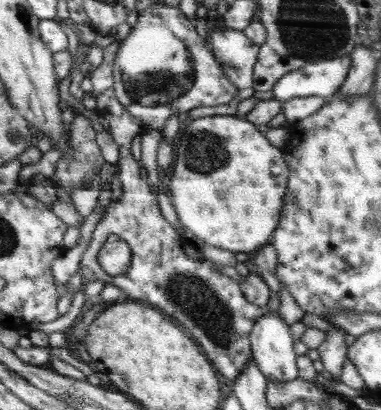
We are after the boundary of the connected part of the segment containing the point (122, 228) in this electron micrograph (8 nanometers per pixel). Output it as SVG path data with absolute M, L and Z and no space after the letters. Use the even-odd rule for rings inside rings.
M114 41L107 47L102 49L103 61L95 67L91 72L89 78L93 84L93 101L91 105L100 112L101 117L108 122L110 126L111 136L114 142L118 144L120 151L120 158L117 162L119 164L119 177L122 182L122 196L119 201L111 201L108 204L108 209L104 218L96 224L92 232L92 238L86 246L86 252L82 254L82 258L79 262L78 271L82 275L82 284L88 282L102 281L102 284L114 284L119 286L123 290L123 297L126 299L139 301L140 303L148 303L152 307L158 307L162 309L168 316L174 316L178 320L178 324L182 324L202 346L205 348L206 356L210 357L213 361L214 367L218 368L218 371L224 375L230 381L236 381L237 376L245 371L246 365L249 360L252 360L252 342L249 340L250 334L252 334L253 327L257 324L257 320L262 318L260 316L260 307L252 306L250 302L246 302L246 298L242 296L238 284L234 280L217 271L216 265L211 260L204 260L204 256L200 254L200 250L196 248L190 248L190 244L186 244L172 228L170 224L160 216L160 208L158 208L158 201L150 188L148 188L148 182L142 182L140 180L140 162L134 160L131 154L131 142L132 139L143 132L142 120L132 116L126 107L116 99L114 95L114 58L116 58L119 44ZM110 233L119 236L128 246L132 252L132 258L130 261L130 267L124 274L109 275L106 271L102 270L100 264L98 264L97 254L102 248L102 244L106 242Z

